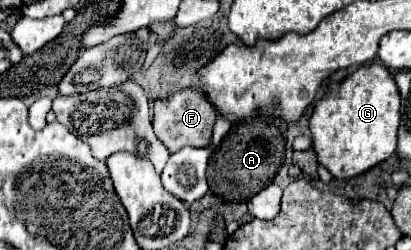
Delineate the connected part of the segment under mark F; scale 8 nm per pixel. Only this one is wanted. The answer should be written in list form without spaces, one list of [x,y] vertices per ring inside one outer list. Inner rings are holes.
[[[199,86],[183,88],[179,92],[173,92],[167,100],[155,102],[155,116],[153,116],[153,128],[157,138],[171,150],[177,152],[185,146],[193,148],[207,148],[211,144],[213,136],[213,124],[217,120],[217,108],[211,106],[209,98],[205,98],[205,90]]]

